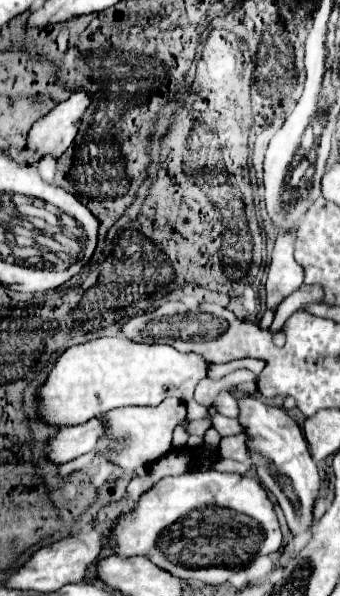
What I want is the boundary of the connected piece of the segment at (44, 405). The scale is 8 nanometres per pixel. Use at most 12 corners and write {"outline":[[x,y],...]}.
{"outline":[[124,336],[64,350],[36,414],[76,426],[190,400],[208,362]]}

